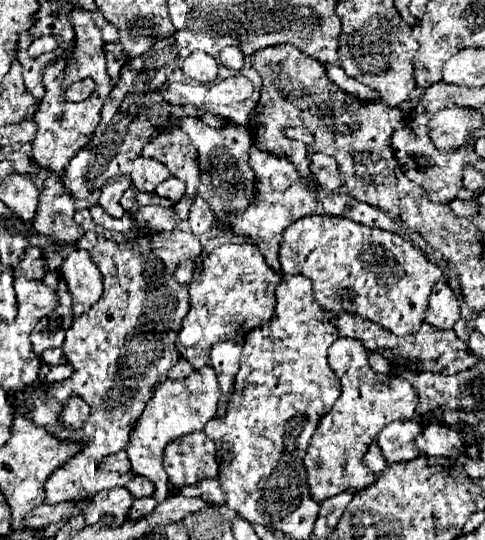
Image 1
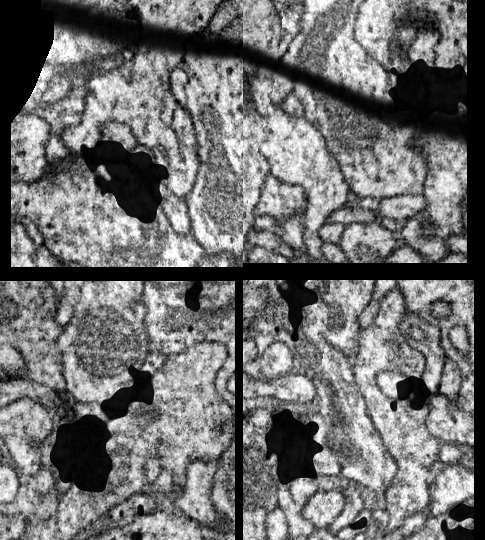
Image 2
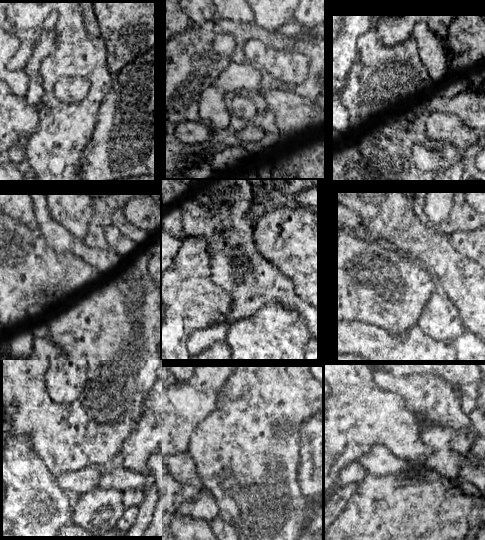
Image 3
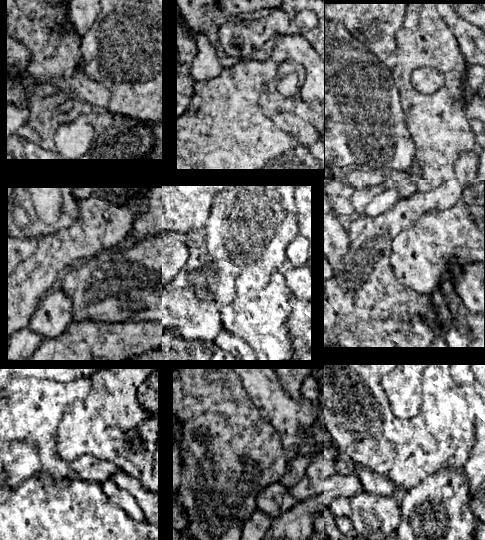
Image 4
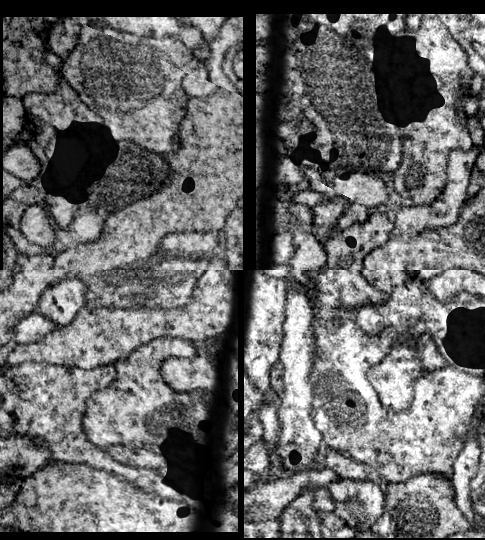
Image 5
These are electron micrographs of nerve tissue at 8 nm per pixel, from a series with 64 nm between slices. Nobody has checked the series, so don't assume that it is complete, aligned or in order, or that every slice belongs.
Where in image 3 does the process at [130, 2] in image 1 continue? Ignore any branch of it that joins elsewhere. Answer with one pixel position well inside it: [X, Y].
[132, 13]

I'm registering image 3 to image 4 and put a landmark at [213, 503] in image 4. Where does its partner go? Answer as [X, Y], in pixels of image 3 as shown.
[264, 502]

